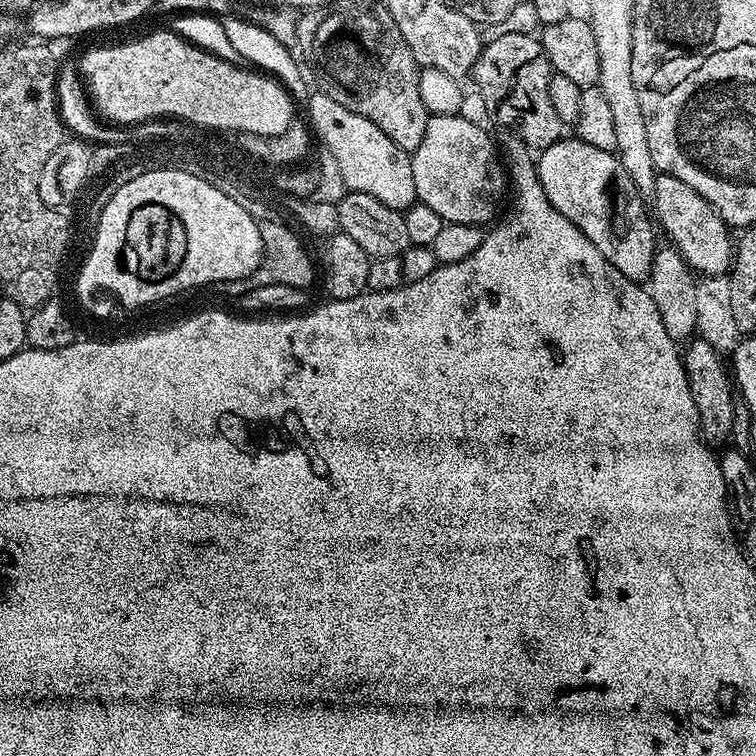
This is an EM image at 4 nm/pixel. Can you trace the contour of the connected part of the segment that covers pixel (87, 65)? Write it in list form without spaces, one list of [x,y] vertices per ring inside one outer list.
[[[171,30],[152,32],[141,40],[116,44],[113,48],[92,48],[78,60],[78,69],[94,101],[95,111],[105,121],[115,122],[120,126],[139,125],[157,118],[175,118],[195,125],[220,124],[223,128],[230,126],[233,133],[273,136],[282,134],[282,130],[286,130],[286,126],[290,126],[294,119],[292,96],[286,94],[285,89],[278,86],[272,76],[256,70],[236,72],[240,71],[237,65],[196,48]]]

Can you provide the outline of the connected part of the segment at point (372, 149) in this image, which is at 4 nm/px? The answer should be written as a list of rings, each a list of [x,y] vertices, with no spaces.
[[[338,102],[328,104],[332,104],[332,120],[340,120],[342,152],[354,152],[356,192],[370,194],[370,198],[378,198],[382,206],[390,206],[399,213],[417,203],[411,155],[390,142],[390,138],[386,138],[370,118],[362,118],[362,114],[354,114],[354,110],[346,110],[346,106]]]

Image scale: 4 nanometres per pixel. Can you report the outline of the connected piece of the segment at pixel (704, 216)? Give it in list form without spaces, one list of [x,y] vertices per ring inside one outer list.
[[[657,175],[650,208],[659,231],[669,236],[667,239],[680,252],[694,273],[700,276],[702,274],[723,277],[731,269],[734,240],[733,237],[728,237],[729,225],[725,224],[724,219],[716,213],[714,206],[710,206],[710,202],[706,202],[706,198],[698,194],[698,190],[686,186],[682,178]]]

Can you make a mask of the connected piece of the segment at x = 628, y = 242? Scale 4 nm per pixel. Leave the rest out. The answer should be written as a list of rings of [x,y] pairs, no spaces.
[[[562,138],[543,149],[536,160],[536,173],[542,190],[546,190],[546,198],[550,198],[550,206],[570,218],[602,250],[602,258],[610,266],[618,266],[626,278],[647,281],[658,247],[658,232],[650,219],[646,200],[636,192],[616,152],[598,150],[598,146],[590,146],[579,138],[568,139]]]

